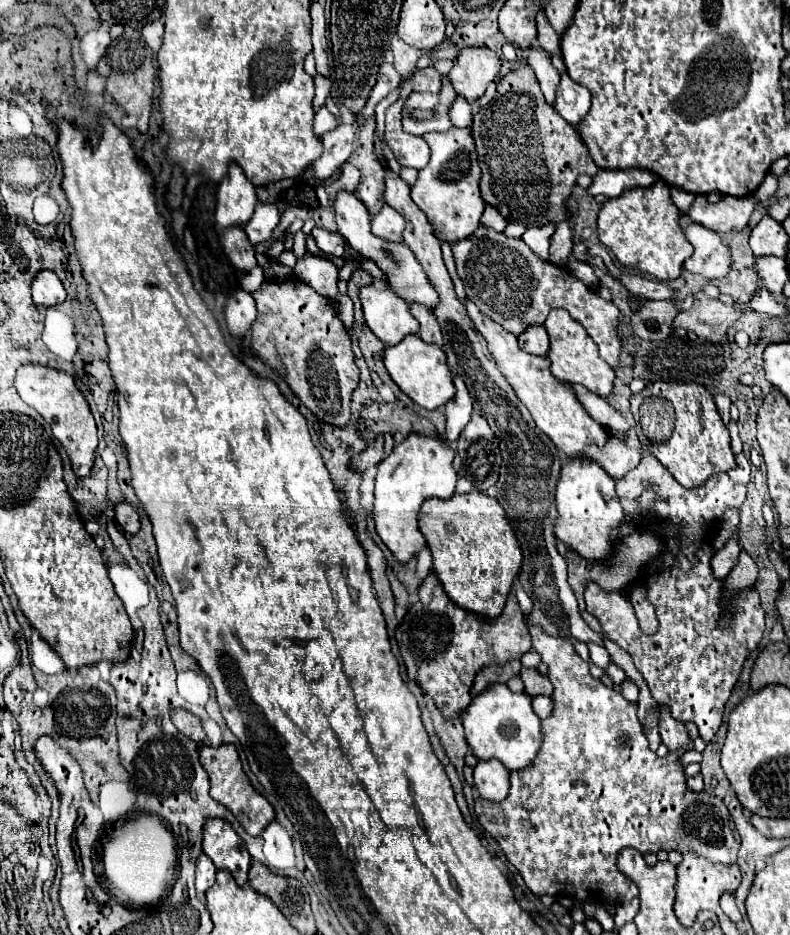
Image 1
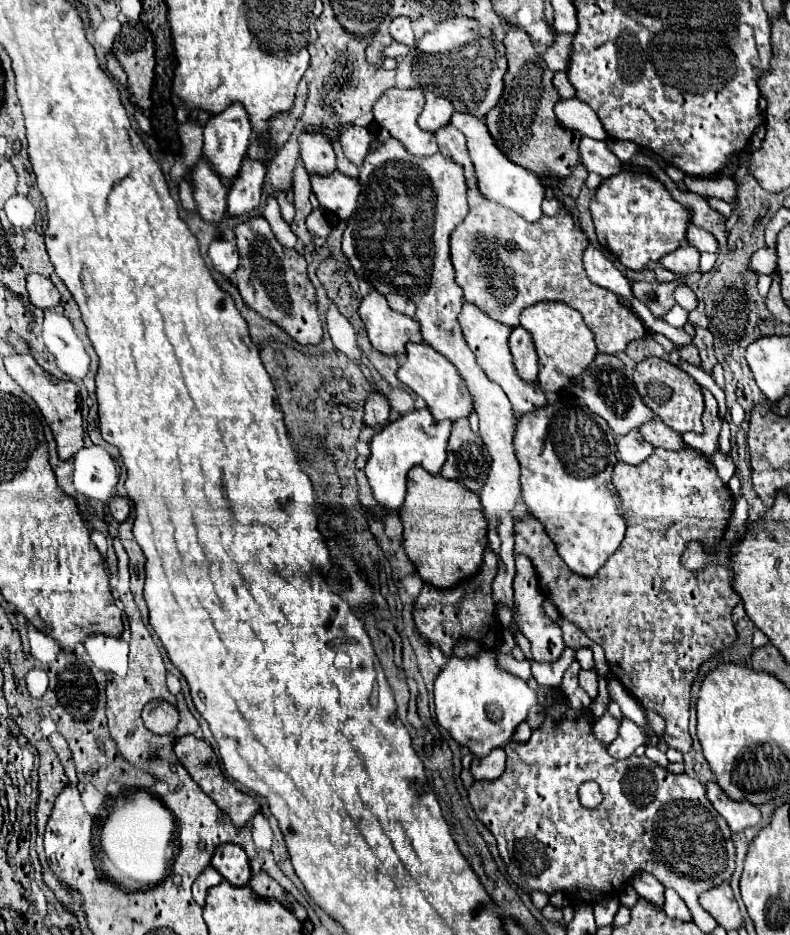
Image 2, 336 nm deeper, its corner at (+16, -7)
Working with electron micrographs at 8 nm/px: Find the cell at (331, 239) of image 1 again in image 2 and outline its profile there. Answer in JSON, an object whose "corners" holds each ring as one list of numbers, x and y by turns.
{"corners":[[322,208,312,210,312,212,308,214,306,226,308,226,310,234,316,234,316,236,322,236,322,238,326,238,326,236,330,234,330,226,328,226,328,222,326,222,326,218,324,218,324,210,322,210]]}

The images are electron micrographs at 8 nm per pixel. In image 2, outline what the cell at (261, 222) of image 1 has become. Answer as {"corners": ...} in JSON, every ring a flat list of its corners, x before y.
{"corners":[[244,158,240,174,232,178,228,190,228,212,232,216,246,214,260,204,262,196,262,182,264,182,266,166,258,160]]}

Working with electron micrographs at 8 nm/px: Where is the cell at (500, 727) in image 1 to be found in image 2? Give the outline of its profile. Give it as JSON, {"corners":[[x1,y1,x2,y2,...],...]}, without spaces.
{"corners":[[480,650,476,658,448,658,434,682,434,702,438,724,476,756,508,744,528,710,538,704,536,692,522,678,498,666,494,650]]}

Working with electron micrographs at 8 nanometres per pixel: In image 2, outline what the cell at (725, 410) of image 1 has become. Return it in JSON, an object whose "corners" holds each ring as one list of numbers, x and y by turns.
{"corners":[[694,326,696,334,692,338,692,344,700,350,700,358,704,362,704,370,707,374,710,374,710,370,716,365,716,357,714,353,714,336,710,330,706,328,700,328,700,326]]}

